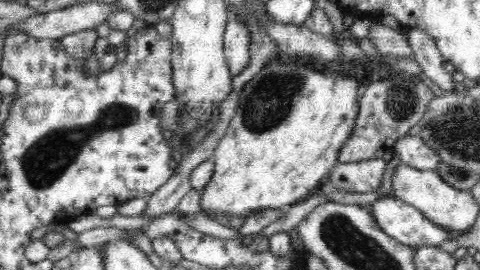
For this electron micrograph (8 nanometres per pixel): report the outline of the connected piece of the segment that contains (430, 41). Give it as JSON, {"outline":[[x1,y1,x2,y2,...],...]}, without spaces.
{"outline":[[406,28,406,36,414,52,415,60,418,61,426,77,430,77,445,94,454,92,456,82,454,82,452,74,444,70,442,66,445,59,440,54,435,39,421,29,416,28]]}

